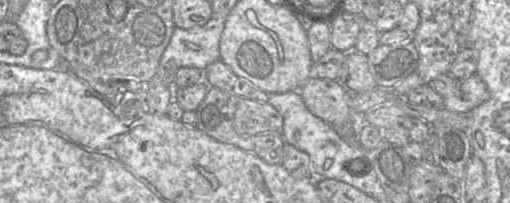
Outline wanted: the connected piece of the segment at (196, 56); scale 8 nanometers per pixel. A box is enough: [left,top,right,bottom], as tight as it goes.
[160,16,227,70]

